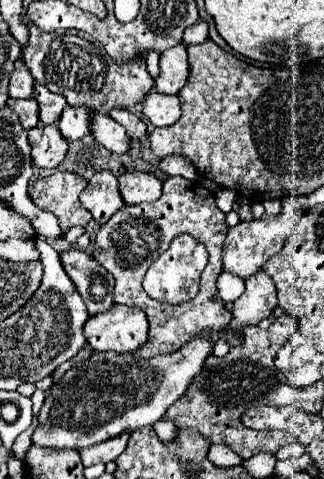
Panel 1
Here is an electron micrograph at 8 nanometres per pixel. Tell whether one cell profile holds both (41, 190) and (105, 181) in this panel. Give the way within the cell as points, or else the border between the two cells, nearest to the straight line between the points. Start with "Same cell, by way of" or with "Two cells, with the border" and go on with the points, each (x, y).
Two cells, with the border (88, 181), (87, 187), (83, 190), (83, 192), (81, 192), (80, 201), (83, 205), (83, 208), (86, 208), (89, 212), (91, 212), (92, 219)

